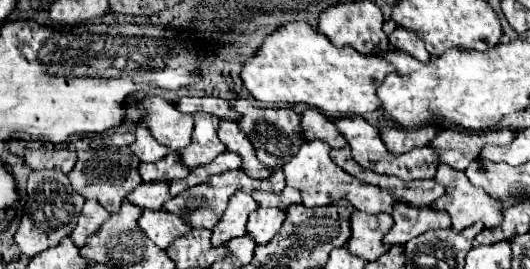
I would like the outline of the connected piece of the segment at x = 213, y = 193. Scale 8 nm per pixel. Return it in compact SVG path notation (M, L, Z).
M228 171L228 173L222 173L222 175L212 175L206 183L202 183L202 185L196 185L196 187L192 187L192 189L188 189L186 193L180 193L178 197L174 197L174 199L170 199L166 205L164 205L164 209L166 211L170 211L170 213L178 213L186 223L190 223L190 227L196 227L196 229L212 229L218 221L220 221L220 217L222 217L222 213L224 213L224 209L226 209L226 203L228 203L228 199L236 193L236 191L246 191L246 193L250 193L252 189L260 189L260 191L270 191L270 193L280 193L282 189L284 189L284 173L282 171L278 171L276 175L272 175L270 179L264 179L264 181L254 181L254 179L250 179L246 173L242 173L242 171Z

